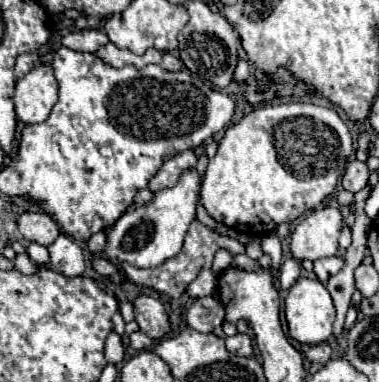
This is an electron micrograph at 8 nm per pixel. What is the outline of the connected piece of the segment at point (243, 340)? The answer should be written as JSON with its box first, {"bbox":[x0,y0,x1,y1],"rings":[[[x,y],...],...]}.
{"bbox":[225,334,253,356],"rings":[[[235,334],[235,336],[227,338],[225,344],[227,344],[227,350],[231,354],[237,354],[237,356],[251,356],[253,354],[251,338],[247,334]]]}

